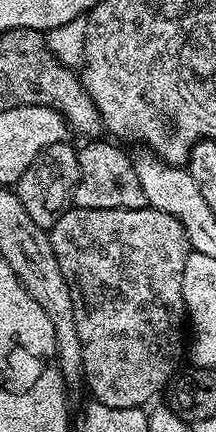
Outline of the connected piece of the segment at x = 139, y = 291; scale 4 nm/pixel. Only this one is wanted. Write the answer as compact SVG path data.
M74 206L61 214L61 218L49 230L53 254L57 254L57 266L61 266L61 274L65 274L65 282L69 286L69 294L73 294L73 315L76 318L77 338L81 344L83 359L82 382L87 383L91 396L97 403L107 407L143 408L150 405L155 395L162 393L170 385L180 371L179 359L185 356L185 309L182 296L182 275L189 253L187 235L169 214L152 208L76 208Z

